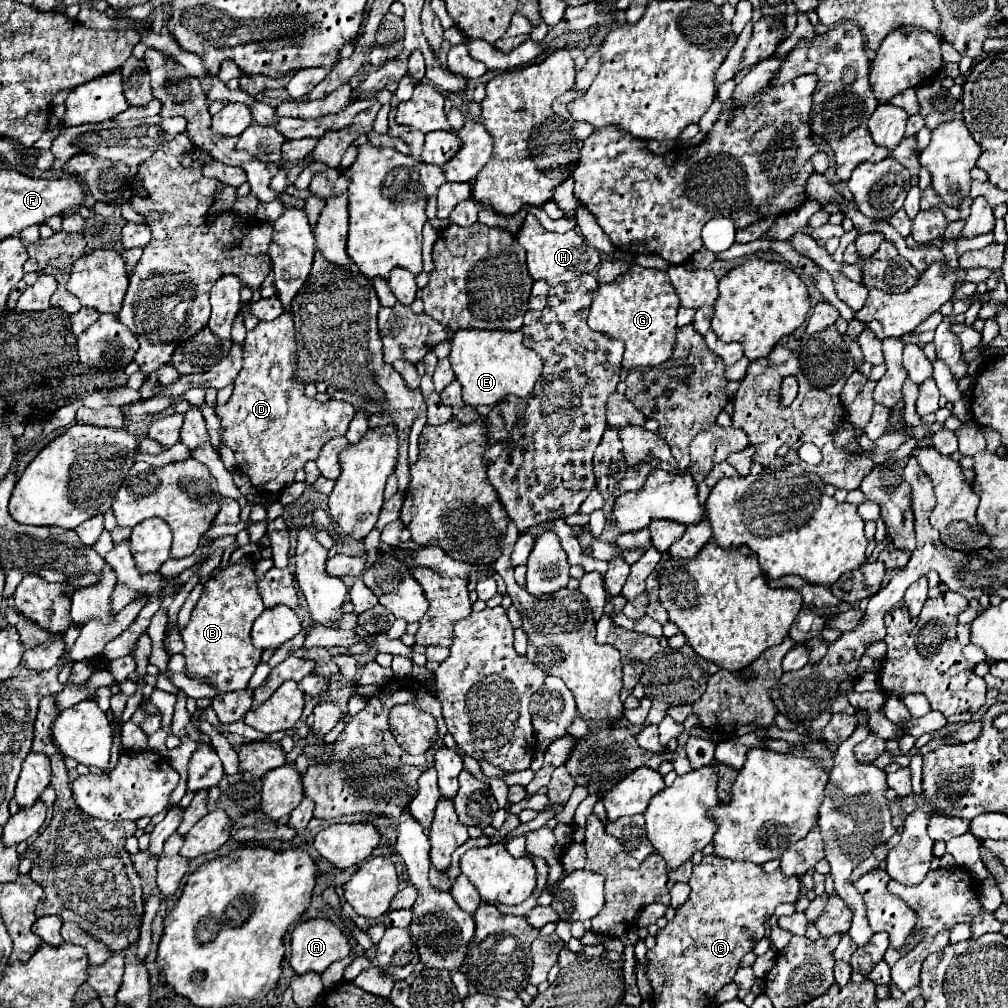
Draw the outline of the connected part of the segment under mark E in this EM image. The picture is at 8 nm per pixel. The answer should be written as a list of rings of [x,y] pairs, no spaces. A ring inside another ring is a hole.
[[[459,329],[453,337],[453,349],[449,361],[453,365],[455,379],[463,387],[465,405],[497,405],[507,395],[527,397],[533,391],[535,381],[541,375],[541,357],[523,345],[521,331],[479,331]]]

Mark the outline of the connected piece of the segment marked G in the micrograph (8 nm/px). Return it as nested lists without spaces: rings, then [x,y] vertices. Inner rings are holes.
[[[629,254],[622,260],[629,264],[629,271],[613,283],[599,283],[589,309],[589,327],[625,343],[623,369],[631,371],[661,365],[671,357],[675,347],[679,297],[665,271],[643,269]]]

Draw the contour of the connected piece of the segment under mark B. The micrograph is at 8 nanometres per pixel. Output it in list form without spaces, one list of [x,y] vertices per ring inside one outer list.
[[[243,557],[235,563],[227,563],[217,577],[205,583],[189,623],[181,631],[185,643],[185,675],[197,681],[209,679],[209,685],[215,687],[219,695],[245,689],[255,667],[261,663],[263,649],[253,647],[251,627],[263,609],[265,605],[257,593],[255,561]]]

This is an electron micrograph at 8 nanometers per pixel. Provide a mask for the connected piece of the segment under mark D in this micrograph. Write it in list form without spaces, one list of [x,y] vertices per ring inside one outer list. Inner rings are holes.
[[[283,313],[275,321],[259,321],[253,331],[247,331],[245,343],[245,365],[239,371],[233,383],[233,395],[225,405],[215,407],[217,417],[223,425],[223,445],[235,451],[237,467],[245,475],[249,475],[253,487],[263,493],[279,493],[293,483],[295,471],[301,469],[307,461],[315,461],[321,453],[321,447],[335,437],[343,437],[349,429],[349,423],[355,415],[351,403],[329,399],[327,403],[319,403],[303,395],[303,385],[293,379],[295,373],[295,329],[293,329],[293,315]]]

